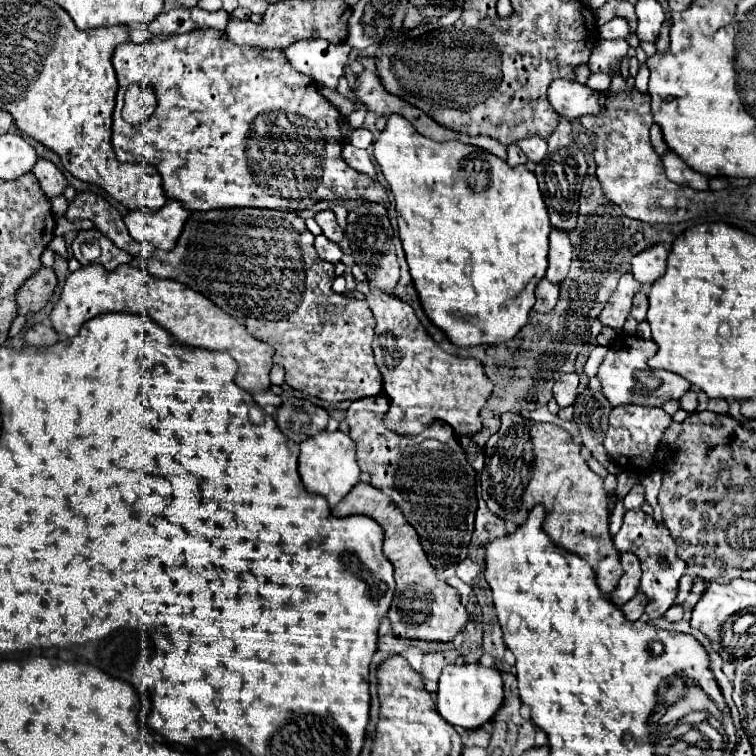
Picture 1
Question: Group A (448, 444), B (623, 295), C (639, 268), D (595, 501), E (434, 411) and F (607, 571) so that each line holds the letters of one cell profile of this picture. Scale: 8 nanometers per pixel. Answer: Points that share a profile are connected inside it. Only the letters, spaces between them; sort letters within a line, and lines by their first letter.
A
B
C
D F
E

